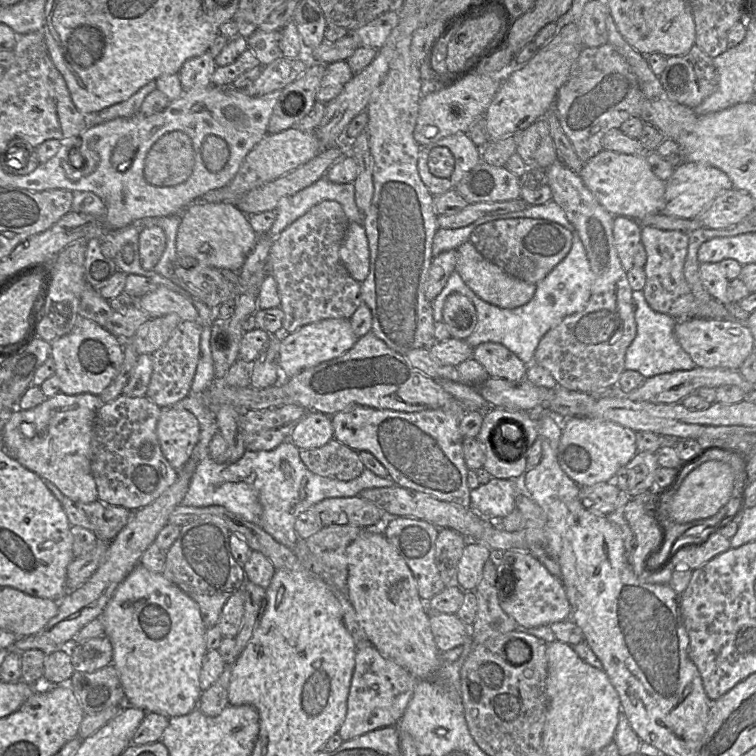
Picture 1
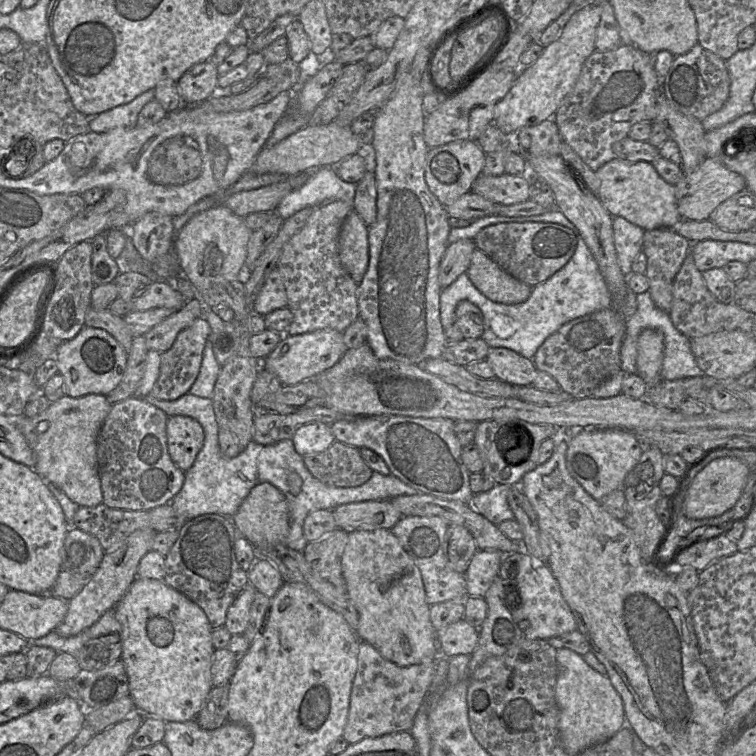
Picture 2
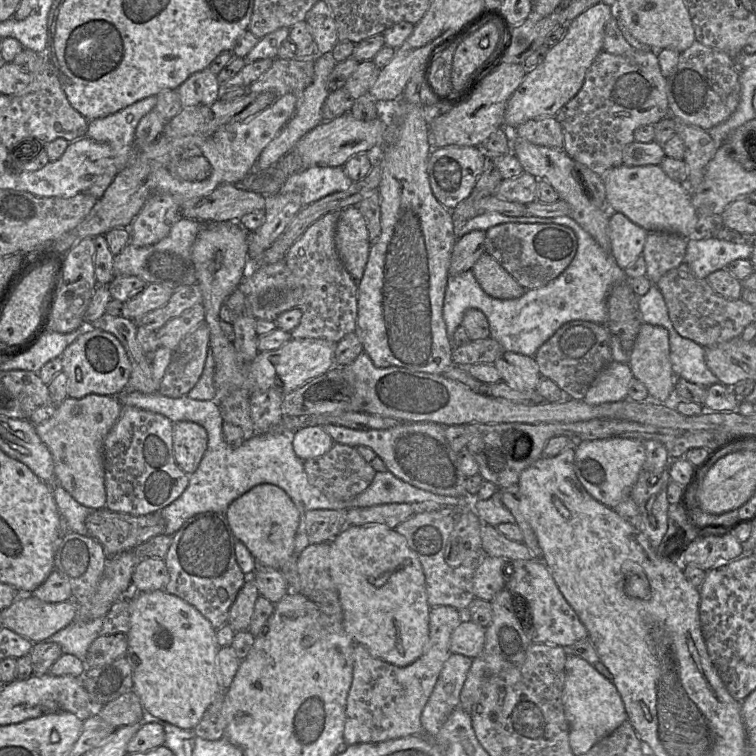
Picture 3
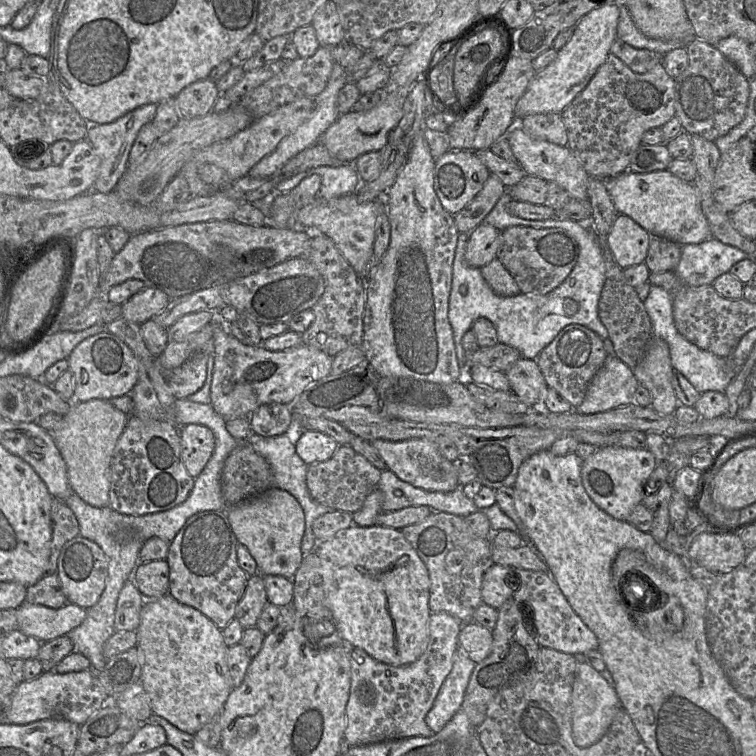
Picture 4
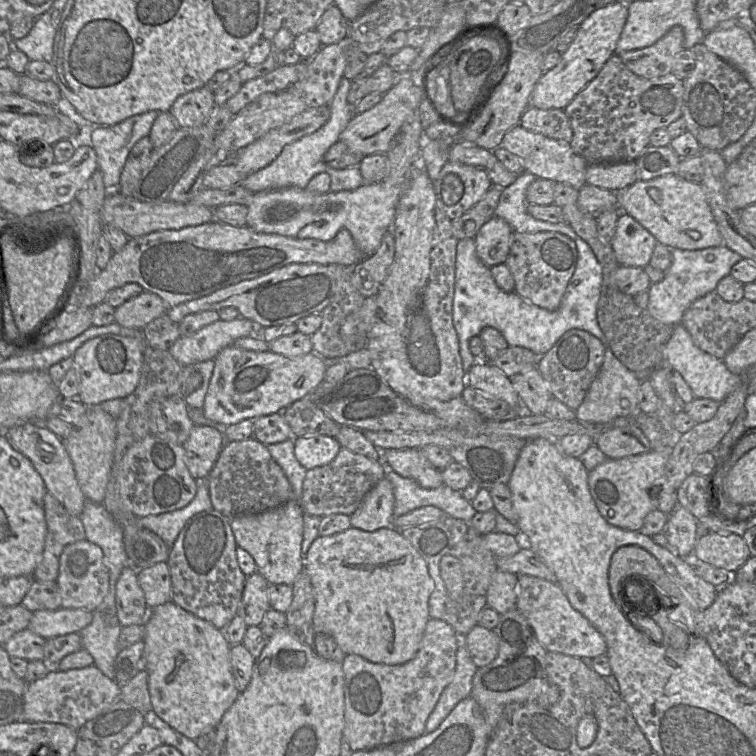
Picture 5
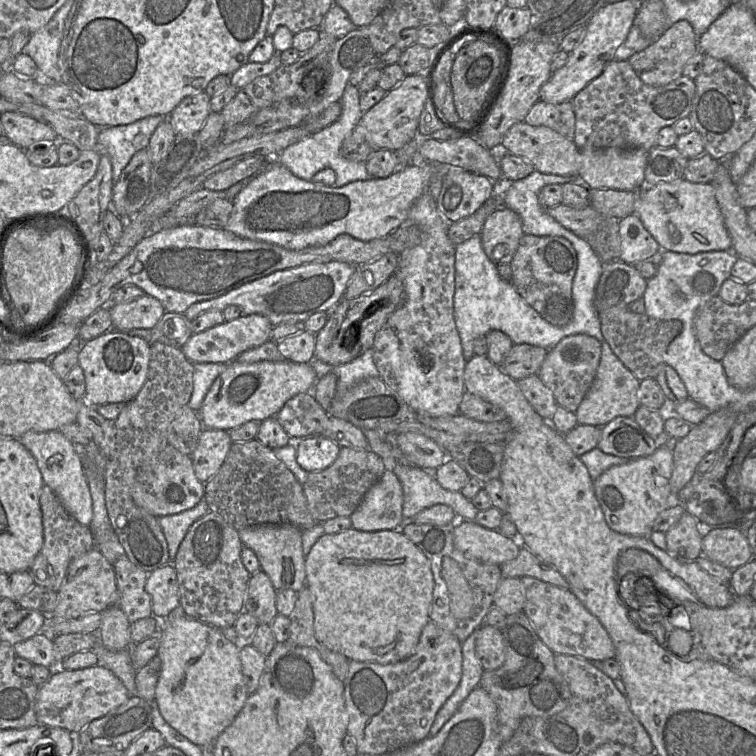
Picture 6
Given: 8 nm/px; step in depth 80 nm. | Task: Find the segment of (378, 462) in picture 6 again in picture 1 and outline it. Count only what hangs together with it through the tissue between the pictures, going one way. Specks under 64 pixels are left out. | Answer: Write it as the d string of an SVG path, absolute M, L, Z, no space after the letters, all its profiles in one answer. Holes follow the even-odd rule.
M335 438L320 448L299 450L299 454L311 472L330 479L351 481L359 477L366 468L359 452Z

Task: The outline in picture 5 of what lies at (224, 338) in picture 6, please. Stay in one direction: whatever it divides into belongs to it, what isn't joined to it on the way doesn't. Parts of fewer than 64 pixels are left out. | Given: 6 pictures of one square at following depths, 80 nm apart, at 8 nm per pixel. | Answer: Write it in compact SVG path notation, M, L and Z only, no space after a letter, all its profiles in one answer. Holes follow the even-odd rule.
M242 316L231 321L219 319L193 334L181 336L168 351L182 365L196 364L215 359L221 350L239 338L262 339L262 328Z

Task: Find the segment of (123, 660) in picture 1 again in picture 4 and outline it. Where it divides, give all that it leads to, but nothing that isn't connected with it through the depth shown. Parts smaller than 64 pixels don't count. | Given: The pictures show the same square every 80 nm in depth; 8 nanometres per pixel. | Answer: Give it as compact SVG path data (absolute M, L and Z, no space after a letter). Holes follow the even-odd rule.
M166 594L157 599L145 600L136 634L136 647L142 665L139 681L148 696L152 713L166 719L179 730L195 735L220 715L233 689L227 664L229 647L224 642L222 630L197 609L181 604Z

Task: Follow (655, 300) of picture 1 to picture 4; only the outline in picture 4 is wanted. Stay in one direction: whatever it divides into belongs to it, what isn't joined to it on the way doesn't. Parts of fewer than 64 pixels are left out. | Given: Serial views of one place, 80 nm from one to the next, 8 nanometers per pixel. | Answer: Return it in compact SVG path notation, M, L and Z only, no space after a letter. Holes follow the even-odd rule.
M651 236L645 264L650 273L674 271L681 258L682 246L678 243Z

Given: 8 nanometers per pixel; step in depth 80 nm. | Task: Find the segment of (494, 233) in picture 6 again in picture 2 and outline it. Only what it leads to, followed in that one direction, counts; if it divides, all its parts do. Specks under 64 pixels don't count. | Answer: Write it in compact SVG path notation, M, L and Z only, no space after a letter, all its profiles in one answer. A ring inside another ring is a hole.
M461 239L448 245L439 266L438 278L443 289L467 272L475 249L472 239Z

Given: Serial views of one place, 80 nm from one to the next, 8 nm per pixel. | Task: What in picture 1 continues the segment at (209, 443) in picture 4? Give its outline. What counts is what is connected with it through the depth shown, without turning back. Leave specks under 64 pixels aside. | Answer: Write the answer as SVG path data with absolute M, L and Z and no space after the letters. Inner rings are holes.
M176 407L161 408L156 433L163 456L177 471L192 456L200 439L200 426L188 410Z

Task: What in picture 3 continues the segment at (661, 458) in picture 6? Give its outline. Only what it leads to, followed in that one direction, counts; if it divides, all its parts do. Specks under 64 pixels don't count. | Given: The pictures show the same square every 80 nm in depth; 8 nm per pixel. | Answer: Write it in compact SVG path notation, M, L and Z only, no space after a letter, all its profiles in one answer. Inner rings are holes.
M610 437L575 442L575 473L594 499L613 509L626 497L630 497L630 492L646 460L645 447L641 441L644 440Z

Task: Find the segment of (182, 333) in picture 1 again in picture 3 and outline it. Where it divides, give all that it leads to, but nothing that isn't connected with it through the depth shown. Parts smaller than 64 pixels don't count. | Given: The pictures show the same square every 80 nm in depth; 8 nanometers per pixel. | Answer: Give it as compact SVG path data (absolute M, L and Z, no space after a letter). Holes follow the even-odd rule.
M203 322L173 350L157 393L171 398L187 395L203 372L209 347L210 329Z

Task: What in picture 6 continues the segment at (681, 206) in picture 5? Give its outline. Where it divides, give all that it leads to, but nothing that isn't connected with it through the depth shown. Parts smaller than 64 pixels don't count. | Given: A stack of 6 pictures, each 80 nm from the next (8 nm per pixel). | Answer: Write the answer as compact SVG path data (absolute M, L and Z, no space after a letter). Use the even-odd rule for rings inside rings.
M686 179L656 185L644 183L636 191L634 210L644 228L663 251L698 254L729 251L732 248L731 237L725 227L715 190L710 183L692 183Z

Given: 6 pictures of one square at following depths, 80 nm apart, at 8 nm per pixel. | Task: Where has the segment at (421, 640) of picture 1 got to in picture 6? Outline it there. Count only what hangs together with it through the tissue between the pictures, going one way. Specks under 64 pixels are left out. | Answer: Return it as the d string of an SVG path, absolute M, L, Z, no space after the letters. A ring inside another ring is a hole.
M350 528L335 534L323 534L305 557L306 586L311 592L314 613L314 630L317 641L328 649L346 656L349 660L388 664L403 661L416 650L422 629L430 621L429 612L433 599L434 579L427 557L404 536L400 529L373 532Z

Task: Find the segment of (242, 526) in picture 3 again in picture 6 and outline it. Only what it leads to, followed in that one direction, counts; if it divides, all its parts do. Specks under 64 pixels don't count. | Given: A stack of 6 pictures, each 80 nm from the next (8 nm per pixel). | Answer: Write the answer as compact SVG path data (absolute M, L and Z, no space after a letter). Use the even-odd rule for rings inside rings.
M289 524L258 525L240 530L238 535L243 545L254 551L261 570L269 576L276 590L291 589L298 592L306 586L301 529Z

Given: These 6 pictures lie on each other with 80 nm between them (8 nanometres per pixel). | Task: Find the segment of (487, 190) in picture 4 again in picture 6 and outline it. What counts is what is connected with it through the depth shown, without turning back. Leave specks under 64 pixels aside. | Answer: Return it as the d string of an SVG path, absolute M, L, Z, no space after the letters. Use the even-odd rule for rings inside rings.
M493 195L474 214L456 223L451 223L448 229L451 243L456 247L473 236L480 235L487 218L499 207L502 207L500 198Z

